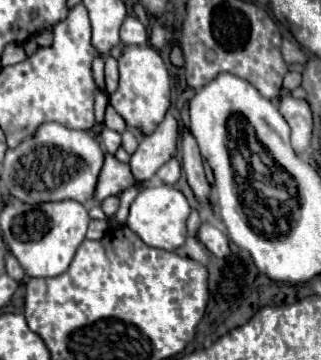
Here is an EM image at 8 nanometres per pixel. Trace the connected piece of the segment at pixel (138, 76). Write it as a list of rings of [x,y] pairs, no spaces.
[[[123,45],[119,75],[119,89],[109,101],[111,107],[127,121],[129,127],[139,127],[143,133],[153,133],[171,105],[171,79],[161,55],[151,45]]]

